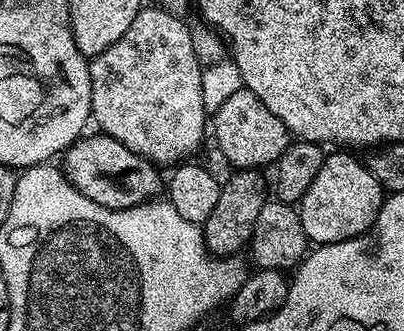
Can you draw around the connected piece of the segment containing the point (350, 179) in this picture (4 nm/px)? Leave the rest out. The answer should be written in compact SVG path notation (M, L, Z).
M332 150L325 155L322 170L314 174L310 190L306 190L298 202L302 230L316 246L355 240L371 228L386 199L385 189L381 188L372 171L344 152L347 151Z

